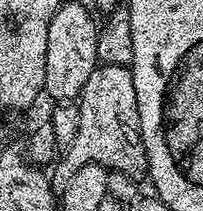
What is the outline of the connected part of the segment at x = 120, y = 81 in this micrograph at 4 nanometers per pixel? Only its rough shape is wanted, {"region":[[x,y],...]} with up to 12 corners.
{"region":[[99,64],[77,138],[49,172],[63,192],[86,164],[148,175],[128,65]]}

